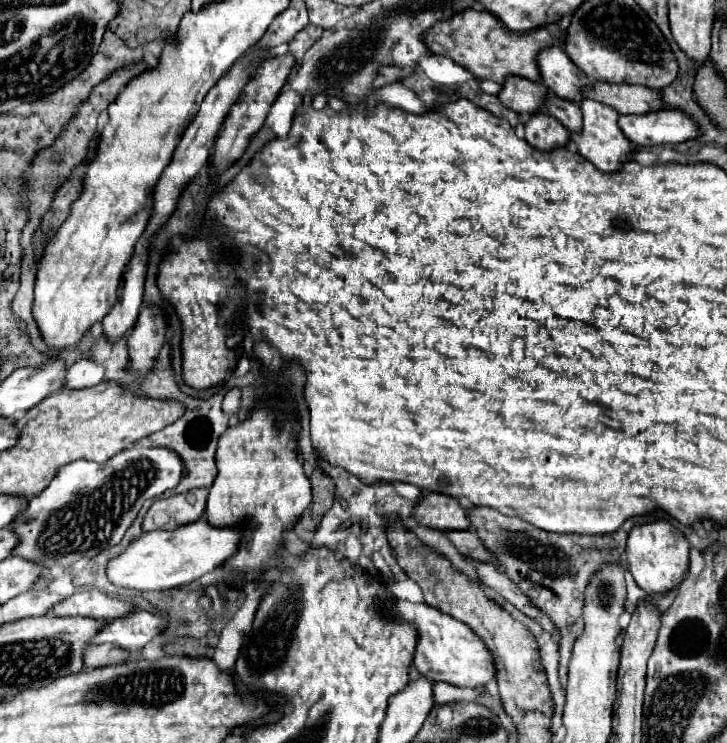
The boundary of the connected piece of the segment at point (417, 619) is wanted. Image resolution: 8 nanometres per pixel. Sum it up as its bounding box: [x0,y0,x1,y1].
[385,599,495,689]

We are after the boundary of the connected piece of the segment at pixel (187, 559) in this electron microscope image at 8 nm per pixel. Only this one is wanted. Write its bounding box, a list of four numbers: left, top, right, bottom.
[107,519,239,591]

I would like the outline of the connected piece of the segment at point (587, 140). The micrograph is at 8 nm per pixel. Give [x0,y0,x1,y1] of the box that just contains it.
[571,99,635,173]

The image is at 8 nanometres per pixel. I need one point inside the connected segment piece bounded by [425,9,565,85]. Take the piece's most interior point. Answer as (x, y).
(476, 40)

